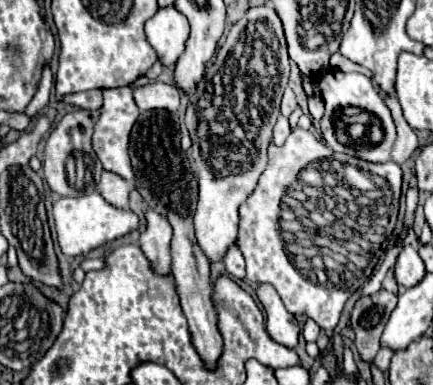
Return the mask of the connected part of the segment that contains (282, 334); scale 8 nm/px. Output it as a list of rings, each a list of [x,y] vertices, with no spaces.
[[[264,283],[258,287],[256,293],[266,311],[266,331],[270,335],[270,339],[274,339],[276,343],[280,343],[288,349],[294,349],[298,343],[298,335],[300,335],[300,327],[298,327],[294,315],[286,311],[284,303],[280,301],[280,295],[276,293],[276,289],[272,285]]]

